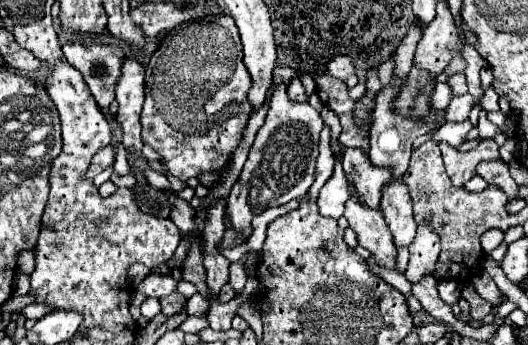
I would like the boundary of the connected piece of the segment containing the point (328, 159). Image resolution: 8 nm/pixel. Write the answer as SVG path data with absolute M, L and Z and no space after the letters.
M324 124L319 138L319 156L317 157L315 182L308 191L310 201L315 202L320 189L332 176L334 171L334 157L331 150L331 134L329 127Z

